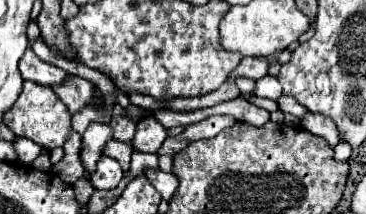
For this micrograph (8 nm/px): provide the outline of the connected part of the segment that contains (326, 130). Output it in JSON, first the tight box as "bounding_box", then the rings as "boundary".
{"bounding_box":[300,113,340,147],"boundary":[[[306,113],[306,119],[300,119],[300,125],[318,137],[324,137],[332,147],[336,147],[336,143],[340,141],[338,129],[334,127],[334,121],[330,117],[318,113]]]}

